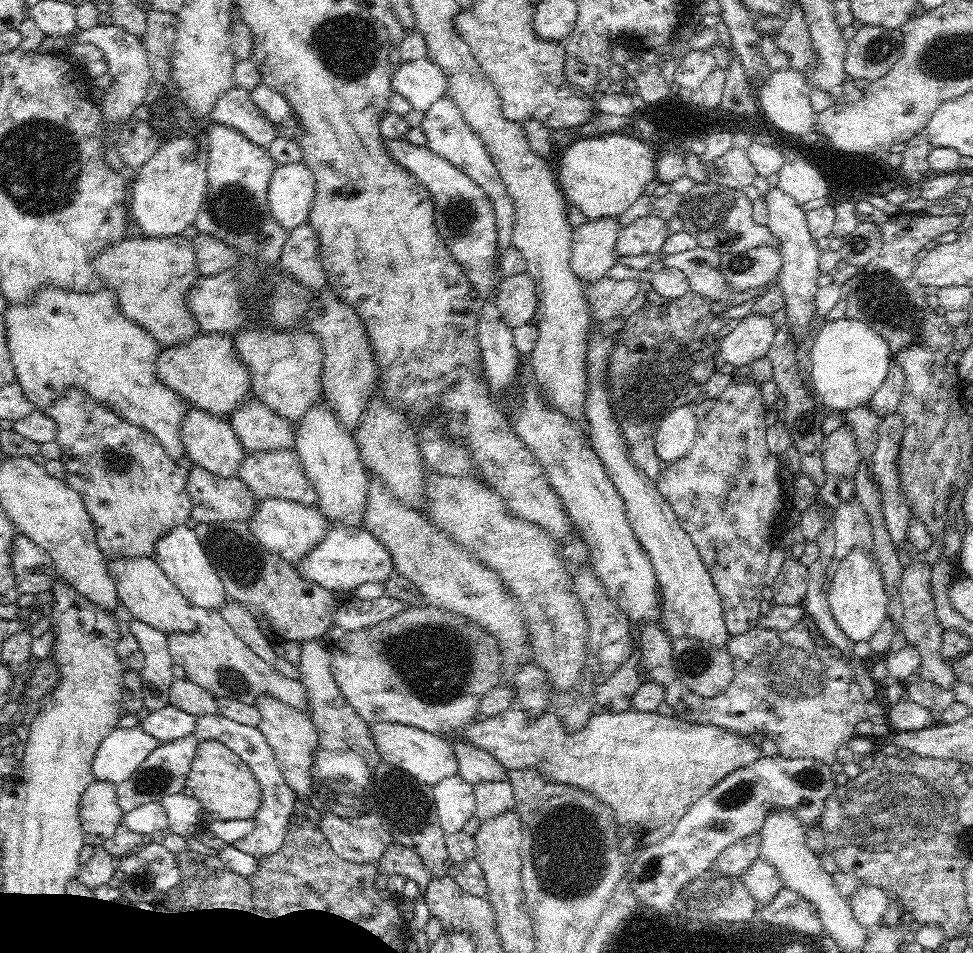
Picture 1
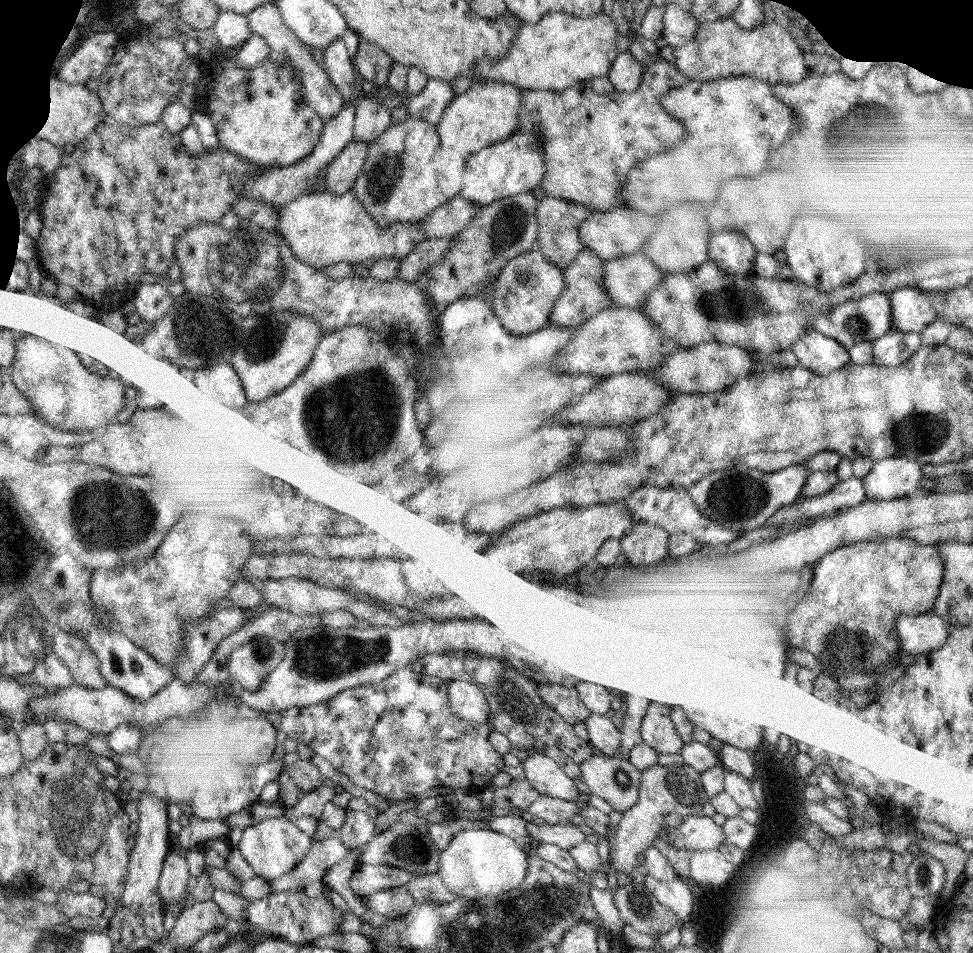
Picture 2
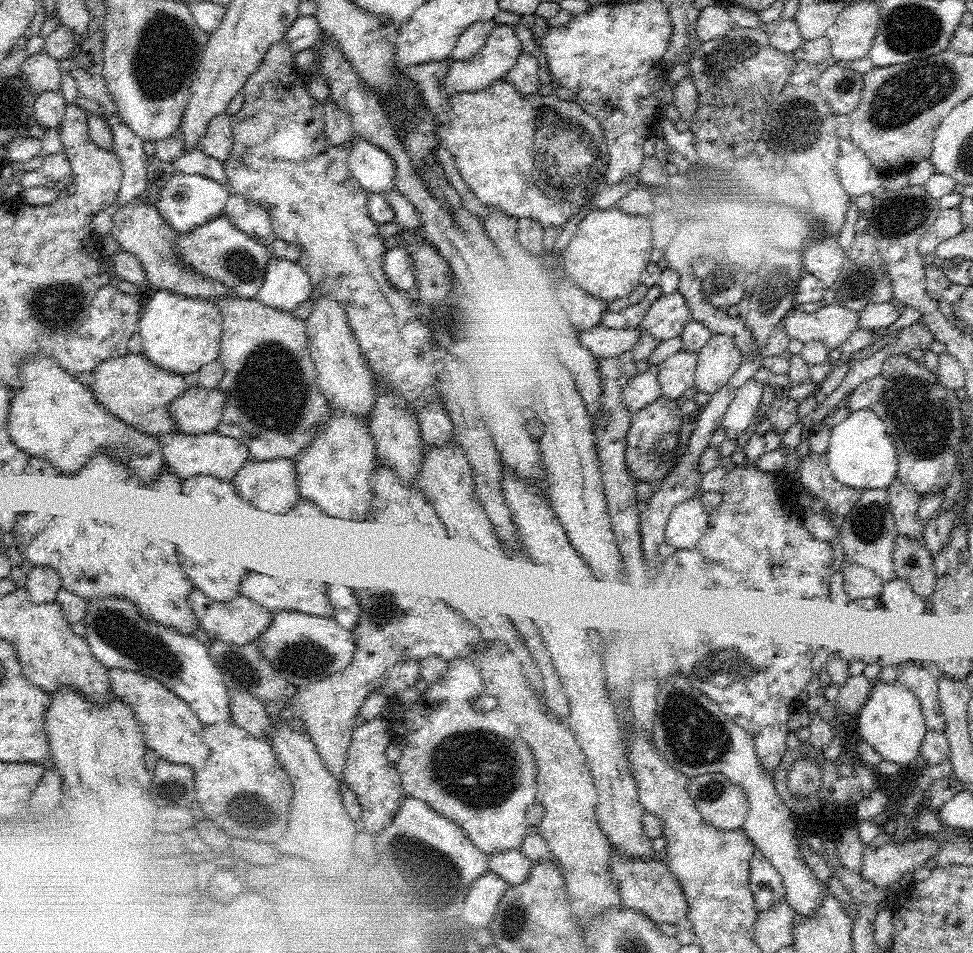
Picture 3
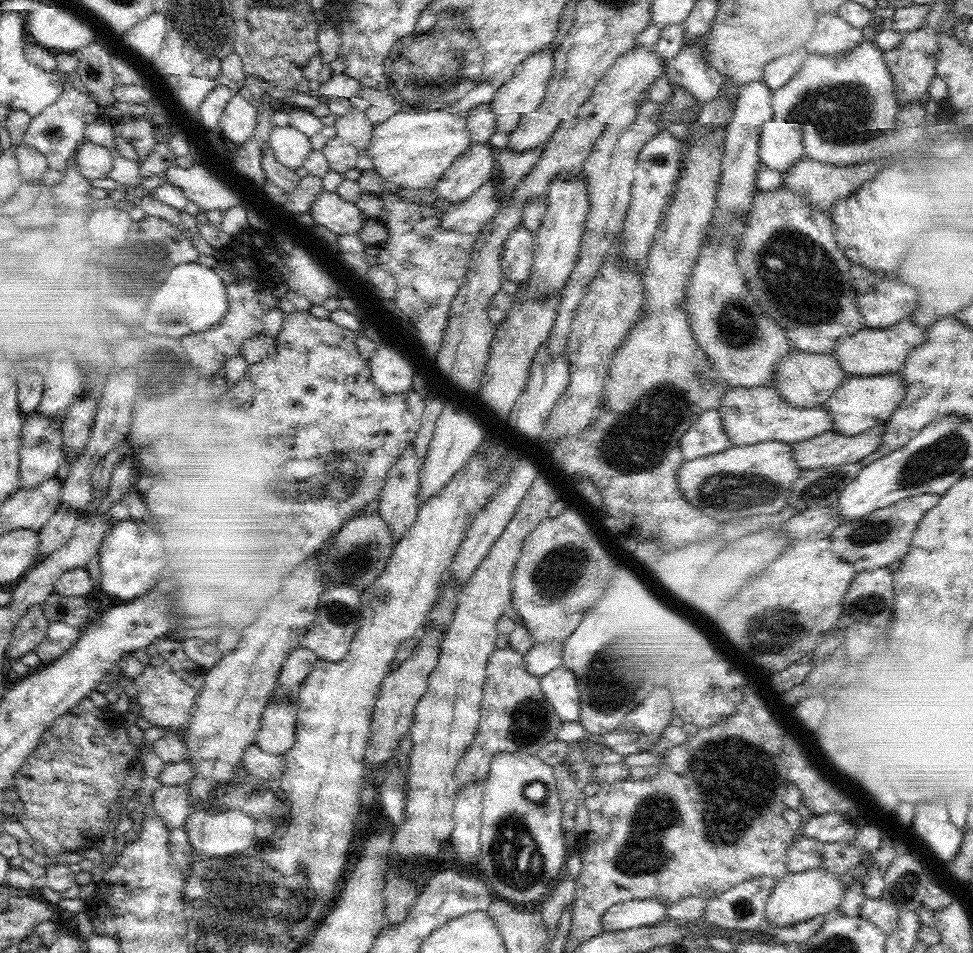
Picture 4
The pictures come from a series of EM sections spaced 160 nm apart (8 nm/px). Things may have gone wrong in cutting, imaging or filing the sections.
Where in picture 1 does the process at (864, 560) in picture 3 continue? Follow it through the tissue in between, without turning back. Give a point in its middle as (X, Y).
(840, 454)

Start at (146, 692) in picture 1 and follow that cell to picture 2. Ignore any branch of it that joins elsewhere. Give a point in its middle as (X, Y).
(430, 104)

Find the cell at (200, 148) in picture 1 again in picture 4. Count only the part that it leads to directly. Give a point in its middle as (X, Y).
(877, 230)

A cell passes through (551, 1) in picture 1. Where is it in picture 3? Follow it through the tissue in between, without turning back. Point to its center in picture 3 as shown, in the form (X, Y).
(523, 77)

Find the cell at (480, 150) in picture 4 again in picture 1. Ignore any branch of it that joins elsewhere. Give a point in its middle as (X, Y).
(592, 256)

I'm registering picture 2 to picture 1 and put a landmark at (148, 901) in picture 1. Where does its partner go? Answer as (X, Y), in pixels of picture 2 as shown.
(134, 28)

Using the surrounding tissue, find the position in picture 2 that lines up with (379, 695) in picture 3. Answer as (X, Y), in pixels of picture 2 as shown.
(472, 332)

